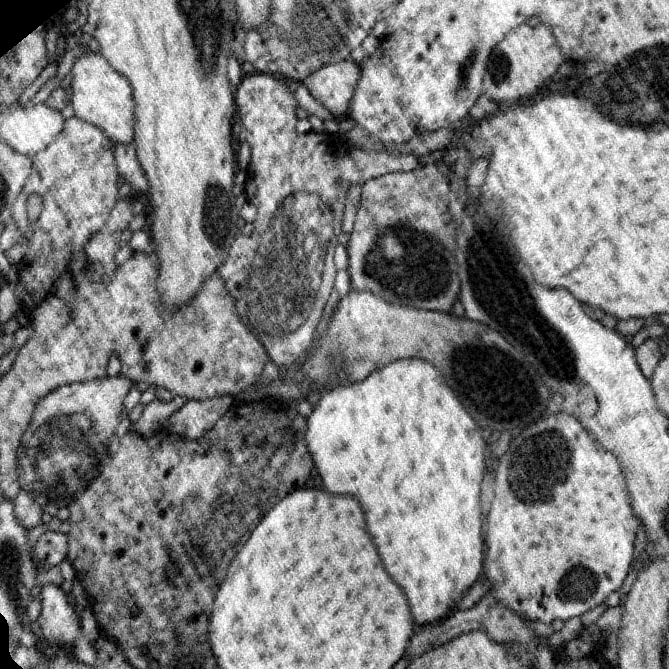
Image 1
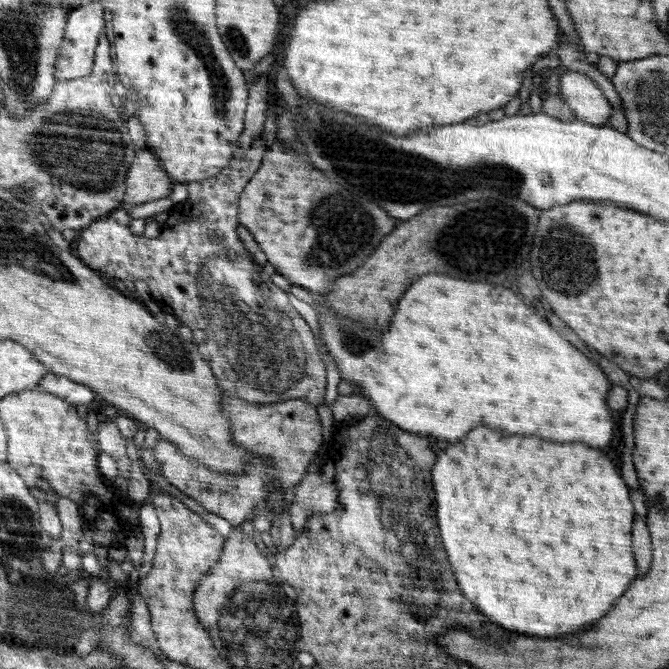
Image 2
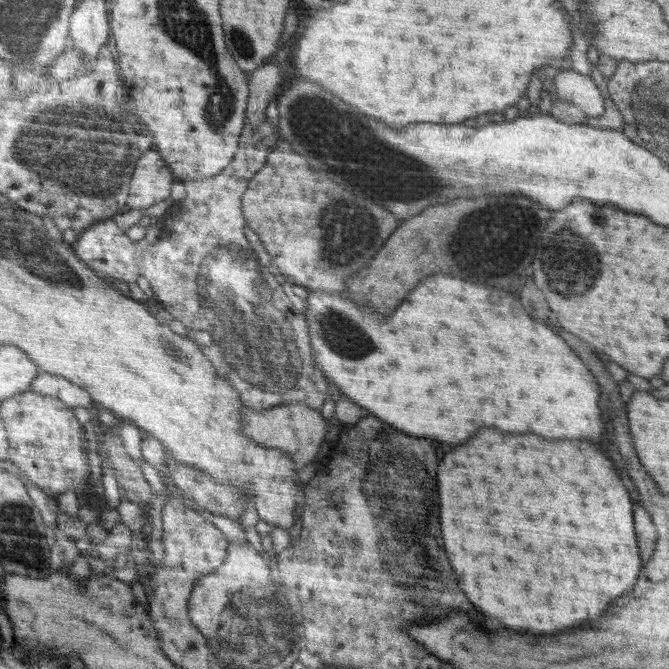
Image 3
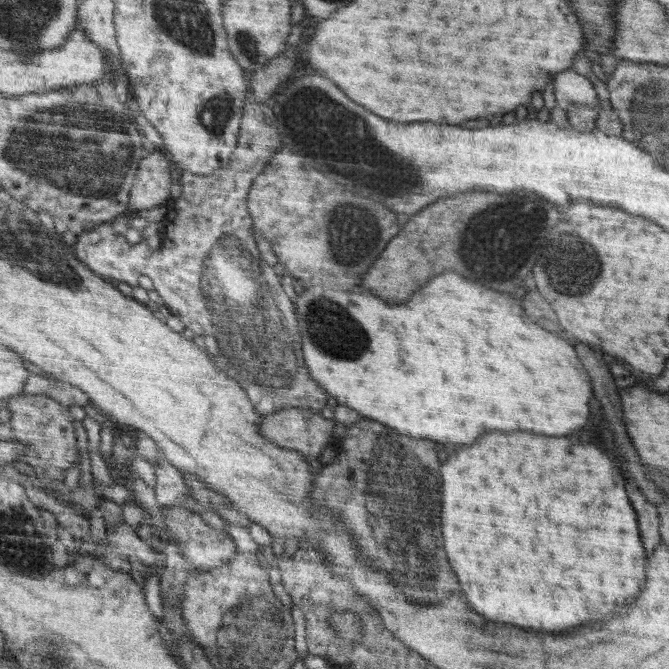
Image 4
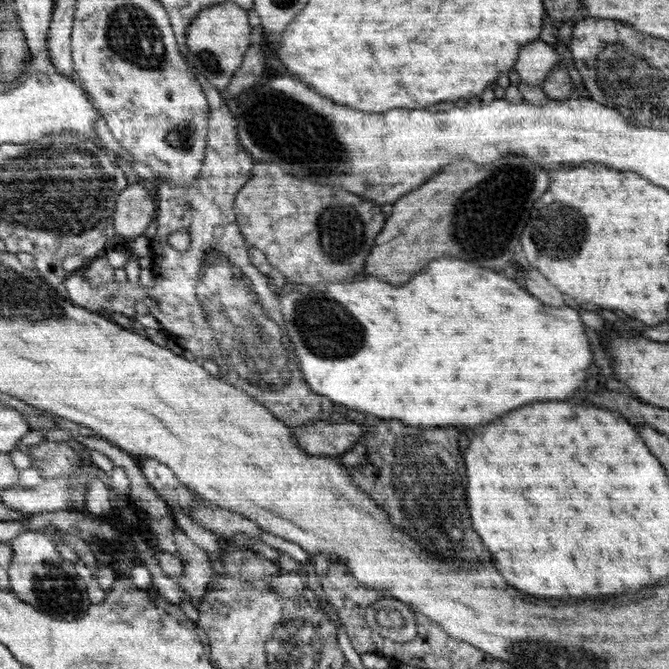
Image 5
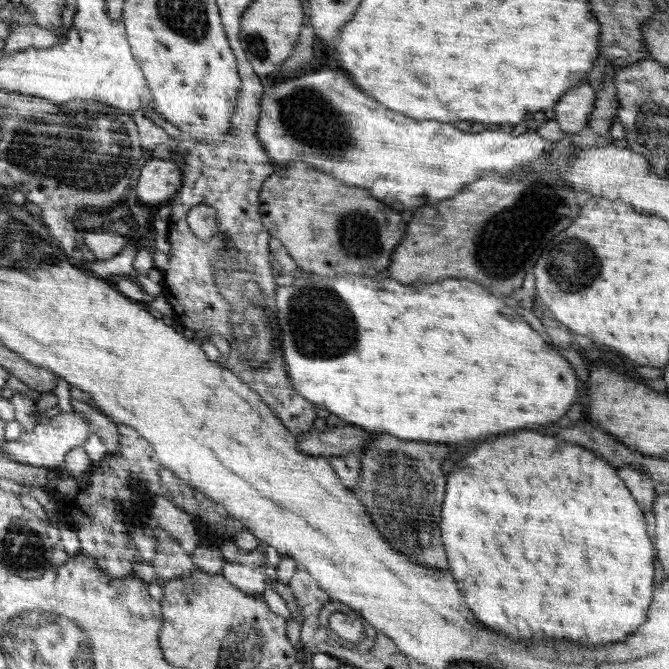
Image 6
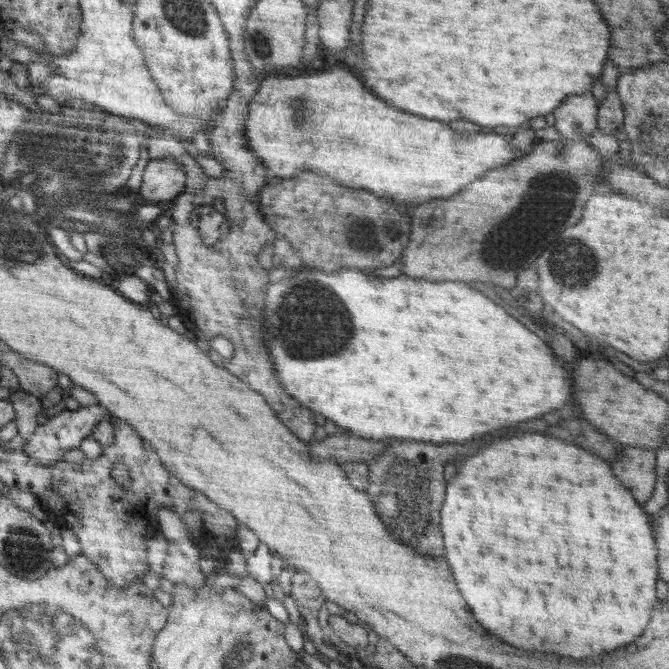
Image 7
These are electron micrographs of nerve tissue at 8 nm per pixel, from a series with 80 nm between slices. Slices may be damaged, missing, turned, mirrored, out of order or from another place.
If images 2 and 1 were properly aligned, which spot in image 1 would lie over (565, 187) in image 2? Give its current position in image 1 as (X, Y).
(594, 421)

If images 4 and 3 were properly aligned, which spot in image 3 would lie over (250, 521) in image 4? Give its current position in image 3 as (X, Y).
(250, 521)

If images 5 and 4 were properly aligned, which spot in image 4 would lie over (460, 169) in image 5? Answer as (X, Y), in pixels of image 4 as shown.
(483, 190)

